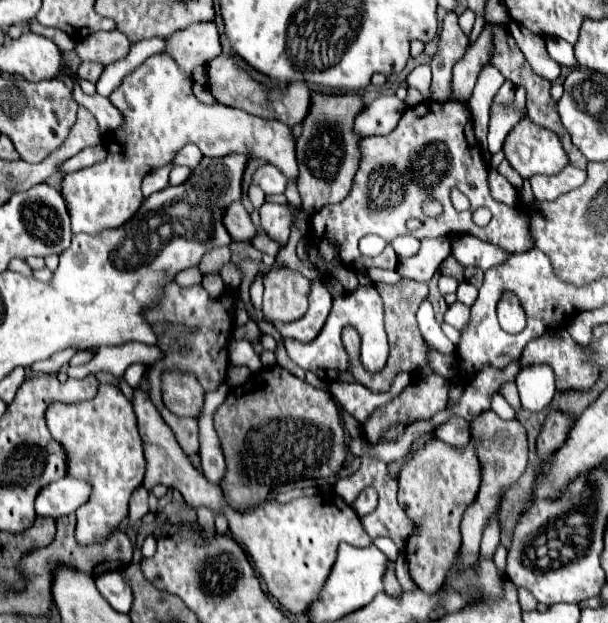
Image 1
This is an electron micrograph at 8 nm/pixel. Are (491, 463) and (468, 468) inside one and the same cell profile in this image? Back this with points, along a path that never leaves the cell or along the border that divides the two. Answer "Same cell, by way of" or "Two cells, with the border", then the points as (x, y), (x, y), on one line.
Two cells, with the border (461, 548), (461, 523), (469, 505), (476, 501), (477, 493), (480, 491), (481, 486), (481, 464), (477, 455), (475, 440), (471, 439)

